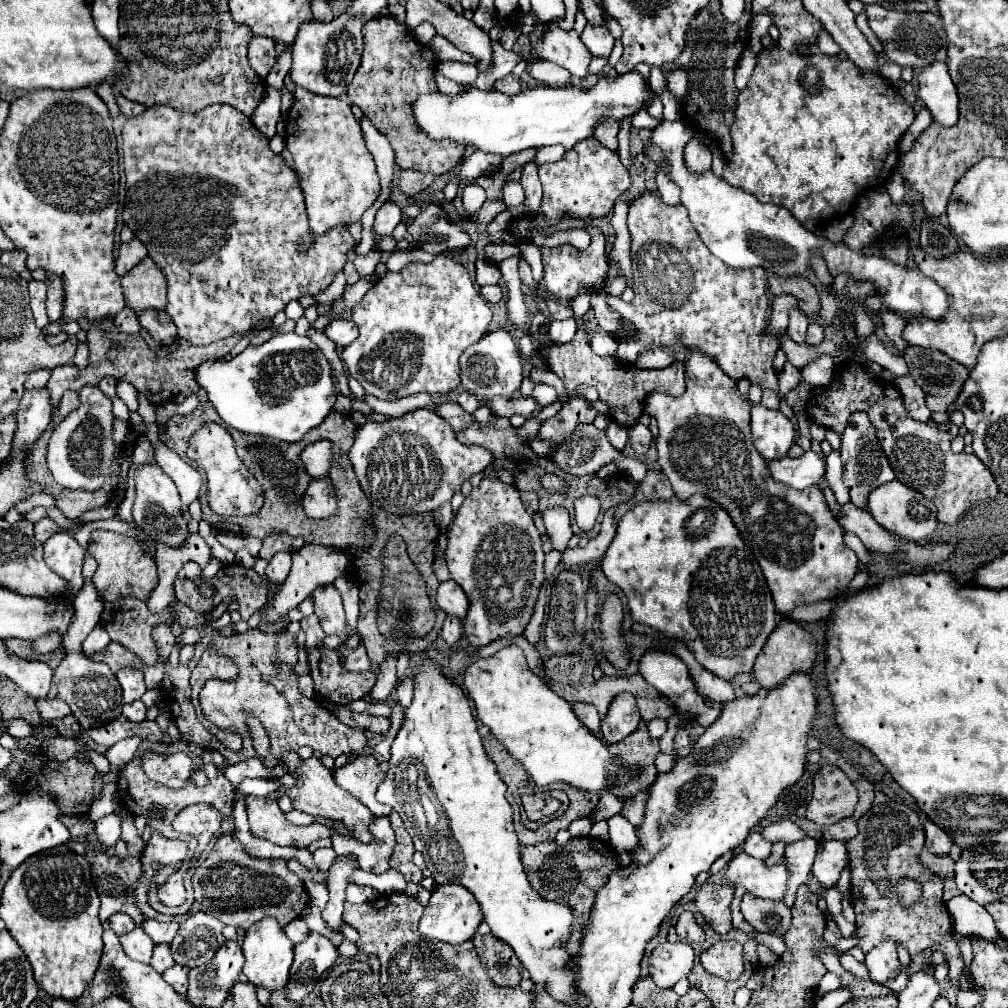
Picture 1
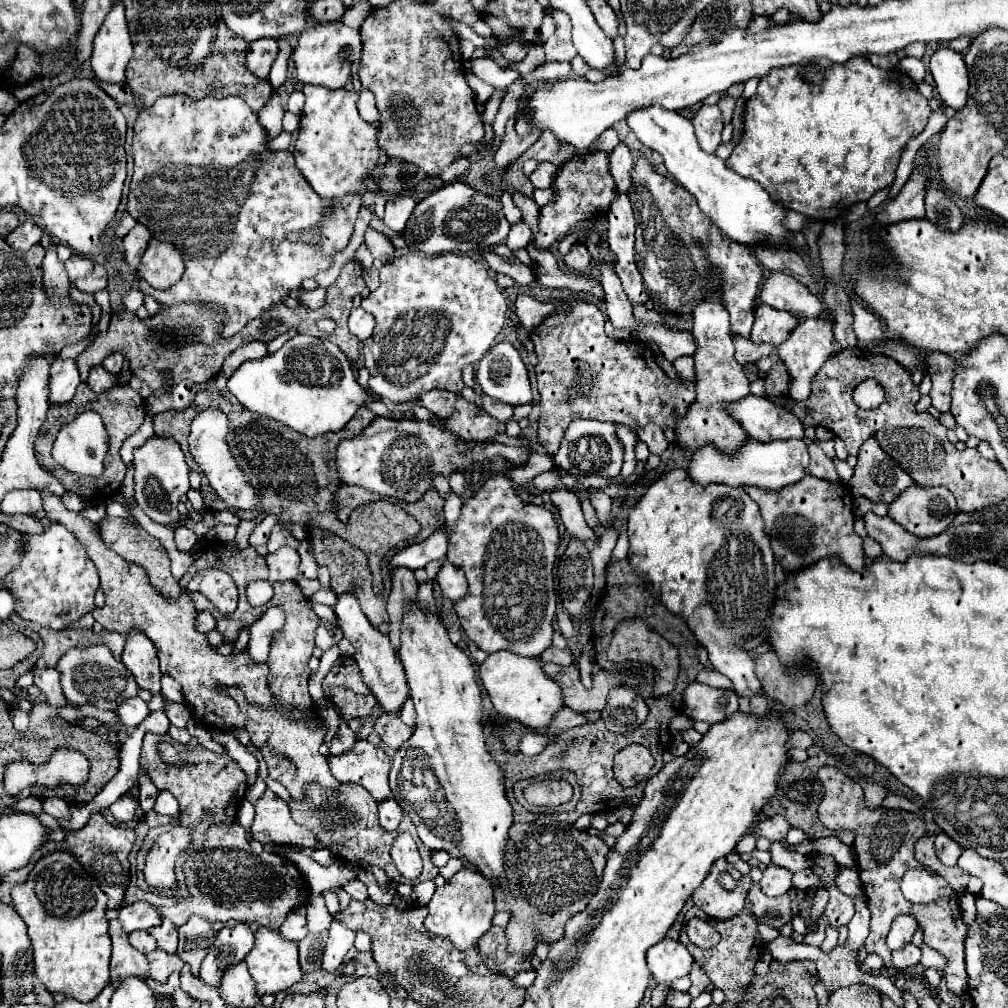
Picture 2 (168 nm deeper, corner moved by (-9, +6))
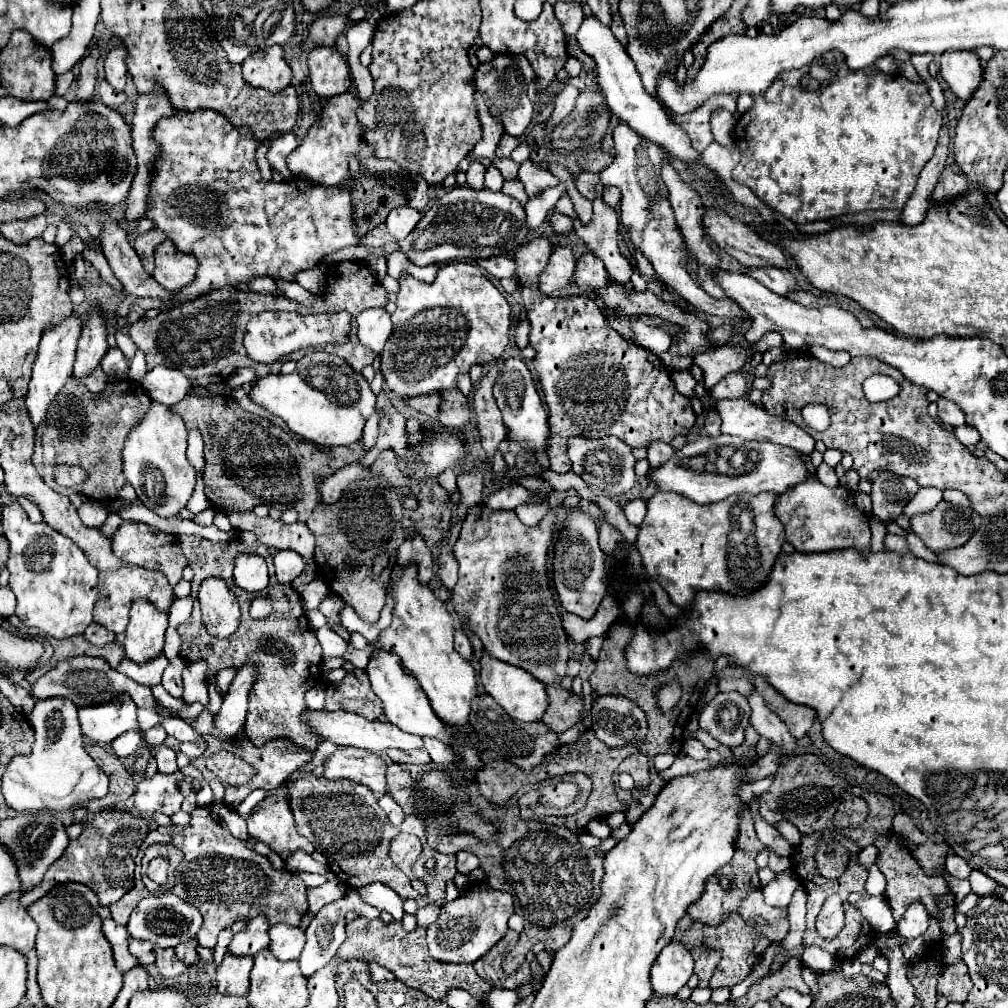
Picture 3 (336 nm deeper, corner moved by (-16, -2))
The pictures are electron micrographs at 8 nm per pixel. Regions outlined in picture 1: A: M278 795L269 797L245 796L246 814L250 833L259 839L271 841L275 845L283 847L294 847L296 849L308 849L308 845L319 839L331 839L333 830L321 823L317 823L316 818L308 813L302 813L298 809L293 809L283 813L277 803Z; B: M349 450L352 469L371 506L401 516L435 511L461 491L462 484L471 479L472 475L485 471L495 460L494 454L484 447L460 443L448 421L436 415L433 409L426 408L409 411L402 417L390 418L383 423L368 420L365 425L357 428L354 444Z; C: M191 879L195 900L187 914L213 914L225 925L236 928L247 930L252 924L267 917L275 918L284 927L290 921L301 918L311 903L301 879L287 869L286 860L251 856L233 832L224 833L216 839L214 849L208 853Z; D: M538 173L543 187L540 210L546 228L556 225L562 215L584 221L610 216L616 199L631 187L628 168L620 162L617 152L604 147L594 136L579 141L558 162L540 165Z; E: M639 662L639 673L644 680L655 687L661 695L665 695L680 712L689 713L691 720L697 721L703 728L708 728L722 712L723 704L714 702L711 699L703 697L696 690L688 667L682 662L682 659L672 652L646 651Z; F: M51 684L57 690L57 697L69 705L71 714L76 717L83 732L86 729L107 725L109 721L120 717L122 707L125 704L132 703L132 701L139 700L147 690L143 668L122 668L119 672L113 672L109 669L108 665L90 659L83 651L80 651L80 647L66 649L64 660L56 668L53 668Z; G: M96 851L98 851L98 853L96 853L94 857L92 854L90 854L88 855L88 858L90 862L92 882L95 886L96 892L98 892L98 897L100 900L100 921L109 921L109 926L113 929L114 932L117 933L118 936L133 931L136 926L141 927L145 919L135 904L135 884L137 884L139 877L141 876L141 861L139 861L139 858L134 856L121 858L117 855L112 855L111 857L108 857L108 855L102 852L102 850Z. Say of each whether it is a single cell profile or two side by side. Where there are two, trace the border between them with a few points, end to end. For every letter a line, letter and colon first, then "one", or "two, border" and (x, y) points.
A: two, border (285, 813), (284, 816), (292, 824), (300, 826), (316, 822)
B: one
C: one
D: one
E: one
F: two, border (115, 672), (117, 681), (122, 689), (122, 700), (125, 703)
G: two, border (109, 920), (115, 912), (122, 911), (126, 912), (137, 925)

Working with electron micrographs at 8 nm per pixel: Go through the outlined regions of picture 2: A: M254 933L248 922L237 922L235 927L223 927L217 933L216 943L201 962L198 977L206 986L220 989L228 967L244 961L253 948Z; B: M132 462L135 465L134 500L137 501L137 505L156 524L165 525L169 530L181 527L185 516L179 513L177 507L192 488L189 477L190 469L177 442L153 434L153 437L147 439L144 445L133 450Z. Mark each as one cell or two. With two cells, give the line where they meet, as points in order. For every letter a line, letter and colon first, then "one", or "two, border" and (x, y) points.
A: one
B: one

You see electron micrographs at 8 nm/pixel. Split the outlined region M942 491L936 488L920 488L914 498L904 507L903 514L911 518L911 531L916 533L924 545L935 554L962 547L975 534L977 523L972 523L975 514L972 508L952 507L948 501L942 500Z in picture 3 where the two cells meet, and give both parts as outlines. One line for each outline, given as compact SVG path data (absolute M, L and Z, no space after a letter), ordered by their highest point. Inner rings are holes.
M920 488L914 498L904 507L903 514L908 517L929 513L943 498L942 491L936 488Z
M941 500L929 513L911 517L911 531L935 554L962 547L975 534L972 508L952 507Z

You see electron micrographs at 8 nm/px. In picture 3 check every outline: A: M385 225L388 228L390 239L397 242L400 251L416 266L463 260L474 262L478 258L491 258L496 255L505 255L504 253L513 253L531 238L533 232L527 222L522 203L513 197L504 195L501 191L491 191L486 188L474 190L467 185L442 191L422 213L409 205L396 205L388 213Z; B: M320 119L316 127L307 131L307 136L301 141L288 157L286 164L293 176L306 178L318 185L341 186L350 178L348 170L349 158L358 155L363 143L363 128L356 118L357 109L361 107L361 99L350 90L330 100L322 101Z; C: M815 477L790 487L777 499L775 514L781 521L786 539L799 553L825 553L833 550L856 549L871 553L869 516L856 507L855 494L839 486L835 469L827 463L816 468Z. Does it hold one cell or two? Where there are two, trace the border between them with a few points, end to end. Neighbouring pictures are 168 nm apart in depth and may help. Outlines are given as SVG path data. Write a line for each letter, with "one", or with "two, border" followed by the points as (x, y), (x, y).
A: two, border (422, 213), (412, 230), (397, 242)
B: one
C: two, border (814, 477), (826, 486), (839, 486)

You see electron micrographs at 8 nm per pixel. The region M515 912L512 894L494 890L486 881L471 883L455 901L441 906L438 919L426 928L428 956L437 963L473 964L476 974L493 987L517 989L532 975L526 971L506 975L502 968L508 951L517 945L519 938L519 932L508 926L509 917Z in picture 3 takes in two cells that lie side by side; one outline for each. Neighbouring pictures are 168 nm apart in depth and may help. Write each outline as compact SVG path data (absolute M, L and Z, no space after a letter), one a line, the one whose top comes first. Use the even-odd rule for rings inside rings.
M486 881L471 883L455 901L441 906L438 919L426 928L428 956L437 963L476 963L503 939L509 931L509 917L515 912L512 894L494 890Z
M509 929L495 947L490 948L483 958L473 963L476 974L488 984L501 989L517 989L520 984L526 984L532 978L531 973L518 971L513 975L506 975L502 968L502 962L509 955L508 951L517 945L518 938L519 932Z

